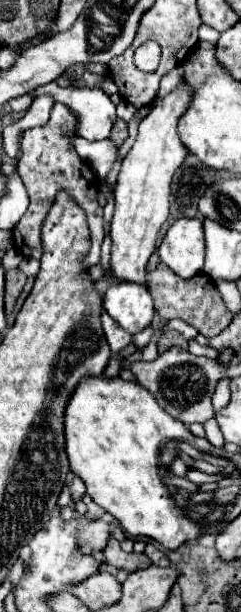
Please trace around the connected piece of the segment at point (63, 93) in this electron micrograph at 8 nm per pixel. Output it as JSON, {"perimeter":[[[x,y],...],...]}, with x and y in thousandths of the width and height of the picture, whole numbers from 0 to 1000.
{"perimeter":[[[195,136],[162,142],[137,158],[195,152],[245,168],[295,178],[320,194],[311,217],[361,230],[452,227],[452,214],[485,194],[477,172],[461,158],[419,142],[245,142],[237,136]]]}

